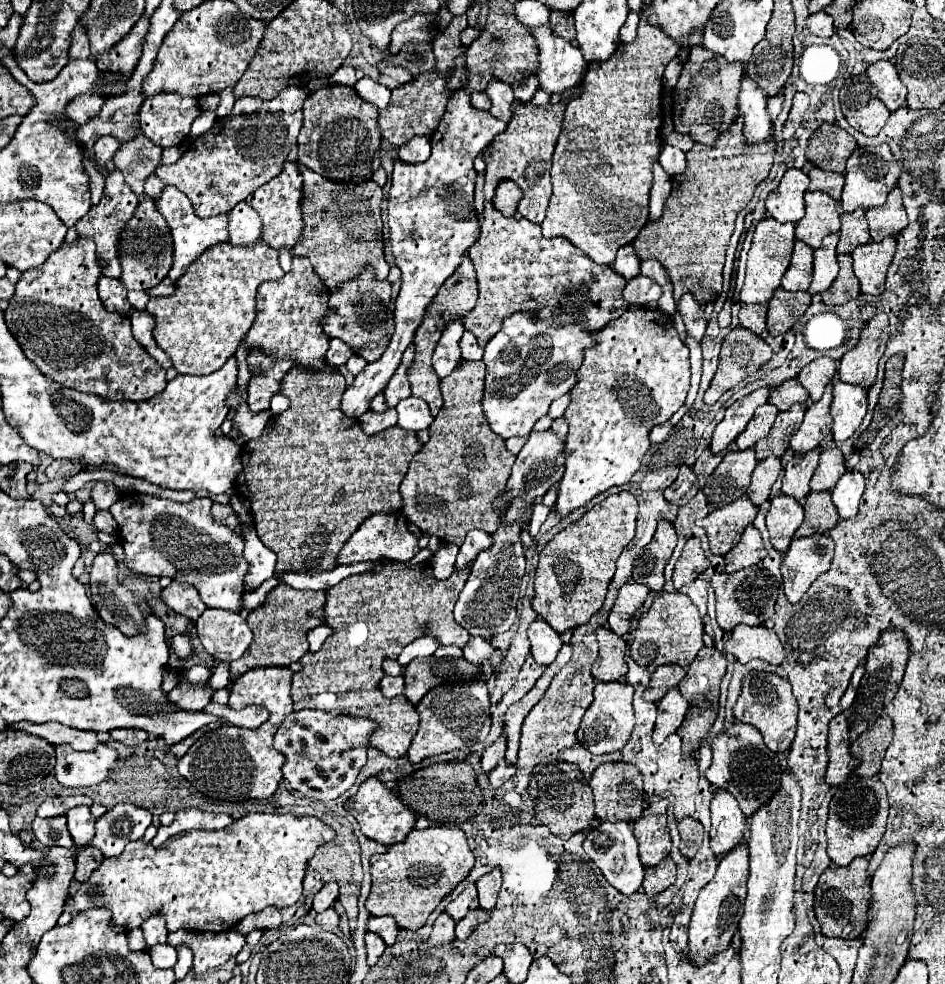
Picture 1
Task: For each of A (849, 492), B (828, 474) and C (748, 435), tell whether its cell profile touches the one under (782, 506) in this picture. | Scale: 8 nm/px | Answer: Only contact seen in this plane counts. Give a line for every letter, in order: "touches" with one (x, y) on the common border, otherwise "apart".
A: apart
B: apart
C: apart

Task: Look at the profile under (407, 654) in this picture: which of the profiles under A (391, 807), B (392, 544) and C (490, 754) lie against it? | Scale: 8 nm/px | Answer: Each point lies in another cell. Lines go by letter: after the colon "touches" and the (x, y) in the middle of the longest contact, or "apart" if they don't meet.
A: apart
B: apart
C: apart

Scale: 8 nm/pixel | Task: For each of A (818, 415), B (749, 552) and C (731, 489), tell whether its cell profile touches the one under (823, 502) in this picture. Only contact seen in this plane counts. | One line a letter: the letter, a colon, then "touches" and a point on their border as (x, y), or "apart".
A: apart
B: apart
C: apart

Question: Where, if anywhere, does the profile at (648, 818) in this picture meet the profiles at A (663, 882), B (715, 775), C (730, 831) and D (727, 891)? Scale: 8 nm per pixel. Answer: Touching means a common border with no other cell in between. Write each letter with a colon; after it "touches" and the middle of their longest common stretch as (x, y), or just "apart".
A: touches (656, 863)
B: apart
C: apart
D: apart

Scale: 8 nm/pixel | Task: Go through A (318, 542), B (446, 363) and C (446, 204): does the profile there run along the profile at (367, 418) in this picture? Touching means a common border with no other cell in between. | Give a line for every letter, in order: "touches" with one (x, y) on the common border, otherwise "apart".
A: touches (375, 432)
B: apart
C: touches (363, 413)

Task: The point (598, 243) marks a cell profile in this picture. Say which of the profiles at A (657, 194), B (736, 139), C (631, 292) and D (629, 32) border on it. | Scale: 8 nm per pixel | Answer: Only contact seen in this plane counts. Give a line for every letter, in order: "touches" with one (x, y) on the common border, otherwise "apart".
A: touches (650, 190)
B: touches (638, 233)
C: apart
D: touches (637, 32)

